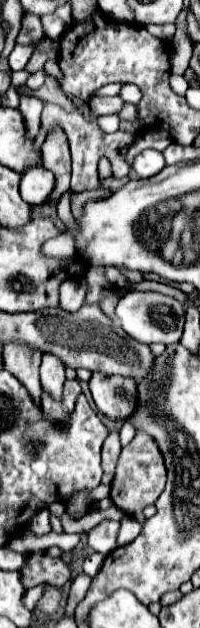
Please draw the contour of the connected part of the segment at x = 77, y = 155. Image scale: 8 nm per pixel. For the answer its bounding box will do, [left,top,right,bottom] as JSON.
[42,104,134,192]

